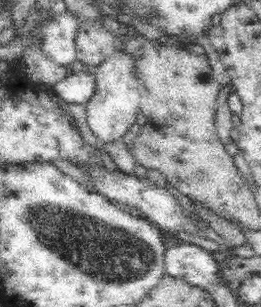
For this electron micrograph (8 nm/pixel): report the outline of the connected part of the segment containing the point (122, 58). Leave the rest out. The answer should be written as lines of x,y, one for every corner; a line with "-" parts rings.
132,48
116,50
95,70
95,90
85,104
86,121
99,144
122,140
135,123
139,113
140,95
136,89
136,77
132,73

